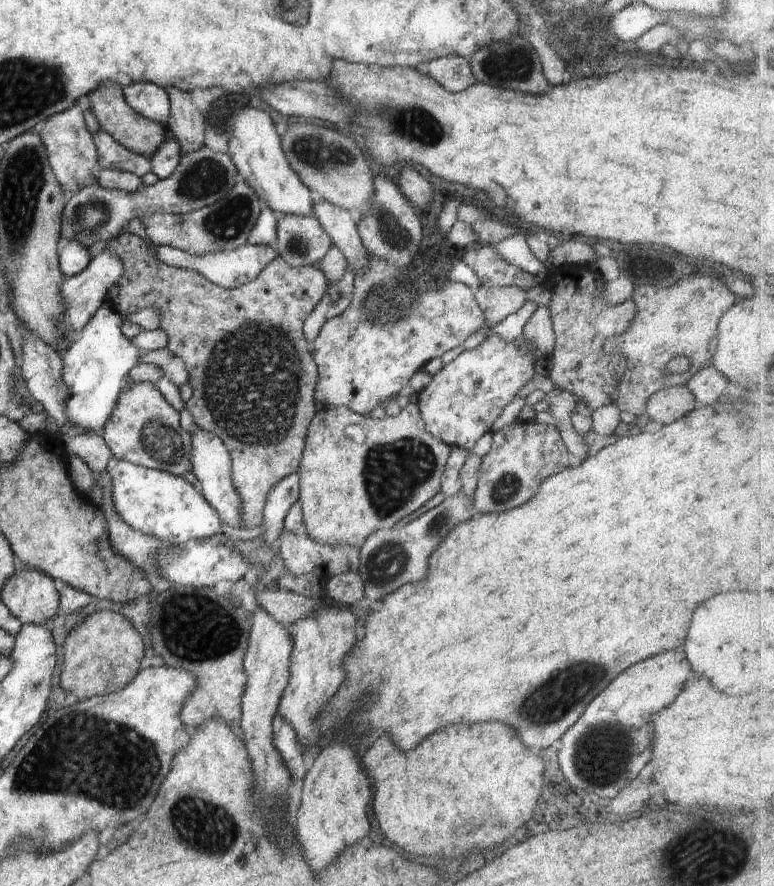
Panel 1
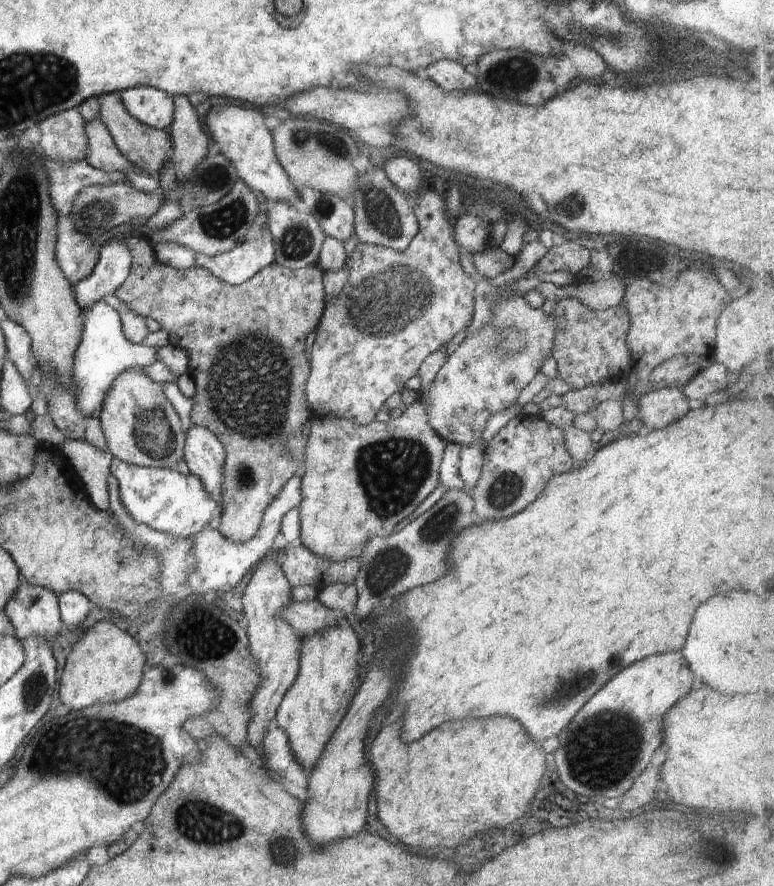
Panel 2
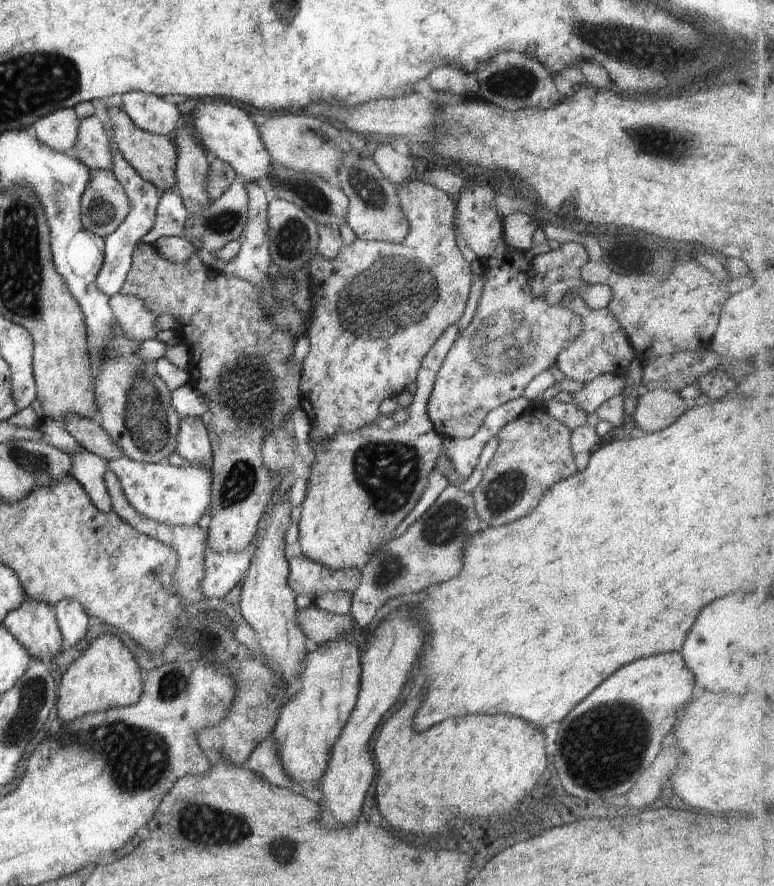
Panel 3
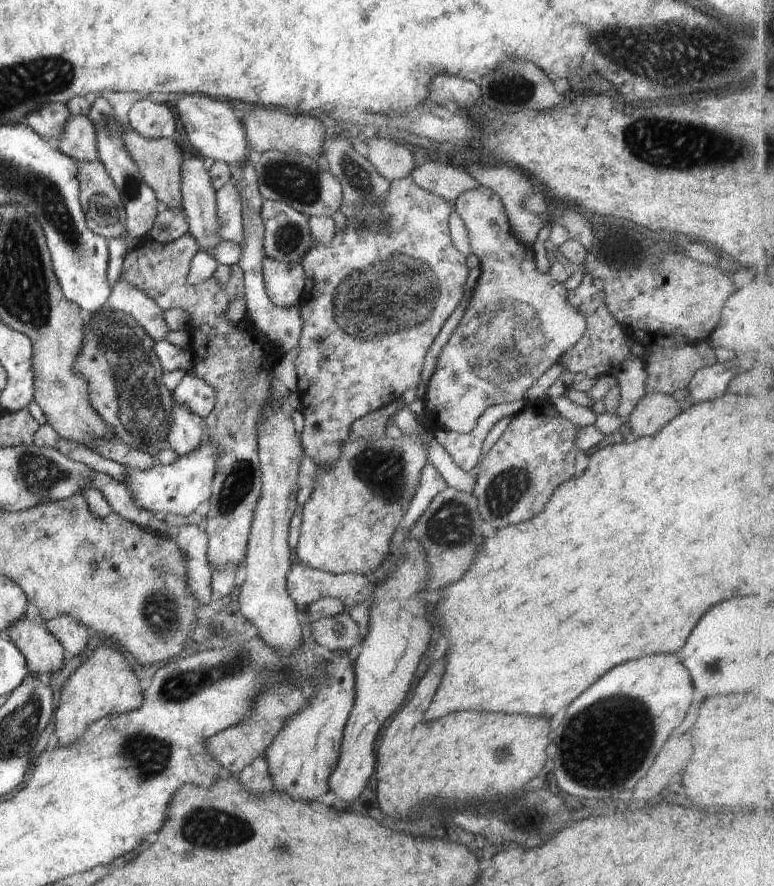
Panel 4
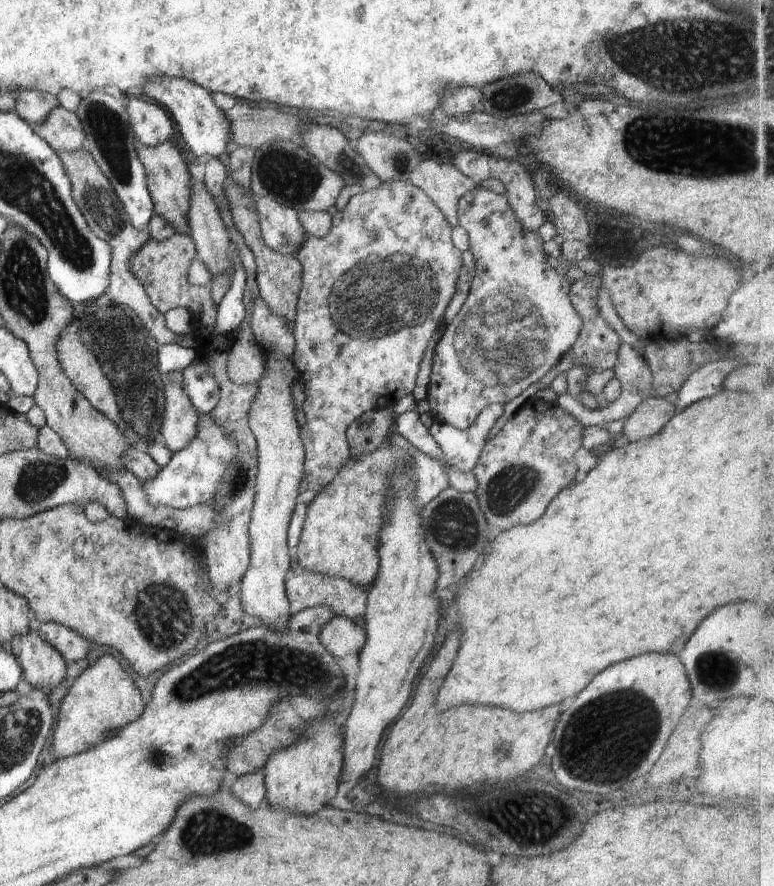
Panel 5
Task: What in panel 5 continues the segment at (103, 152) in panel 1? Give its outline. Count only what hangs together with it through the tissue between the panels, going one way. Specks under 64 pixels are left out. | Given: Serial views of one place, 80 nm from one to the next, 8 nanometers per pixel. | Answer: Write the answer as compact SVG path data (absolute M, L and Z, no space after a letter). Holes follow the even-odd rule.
M61 105L53 107L41 123L33 123L31 128L56 153L80 149L86 138L80 120Z

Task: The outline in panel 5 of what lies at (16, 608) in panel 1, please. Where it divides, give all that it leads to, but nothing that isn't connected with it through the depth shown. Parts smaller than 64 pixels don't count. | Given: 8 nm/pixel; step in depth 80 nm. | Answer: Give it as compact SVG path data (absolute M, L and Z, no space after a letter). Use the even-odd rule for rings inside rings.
M38 632L18 634L7 646L18 656L23 686L42 688L49 693L66 680L65 659L50 644L46 644Z

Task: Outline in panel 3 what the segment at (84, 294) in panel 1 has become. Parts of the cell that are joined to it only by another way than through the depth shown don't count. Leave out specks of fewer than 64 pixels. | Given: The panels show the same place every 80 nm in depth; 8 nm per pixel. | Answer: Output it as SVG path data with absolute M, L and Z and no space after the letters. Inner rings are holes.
M109 129L106 132L110 136L109 149L111 150L112 174L122 185L131 204L126 218L113 233L105 237L104 264L96 277L96 286L99 288L99 291L114 296L122 288L127 274L130 272L134 247L141 242L141 238L145 234L148 234L154 228L157 206L159 205L161 194L154 185L144 180L138 174L138 171L134 170L134 167L122 156L116 143L112 140L112 132Z

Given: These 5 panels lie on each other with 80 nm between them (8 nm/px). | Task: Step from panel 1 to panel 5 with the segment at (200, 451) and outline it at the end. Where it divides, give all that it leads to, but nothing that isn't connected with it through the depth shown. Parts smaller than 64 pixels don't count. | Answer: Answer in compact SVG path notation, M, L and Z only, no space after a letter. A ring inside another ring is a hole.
M170 372L164 380L164 420L160 434L166 447L176 453L194 440L200 416L184 392L182 372Z

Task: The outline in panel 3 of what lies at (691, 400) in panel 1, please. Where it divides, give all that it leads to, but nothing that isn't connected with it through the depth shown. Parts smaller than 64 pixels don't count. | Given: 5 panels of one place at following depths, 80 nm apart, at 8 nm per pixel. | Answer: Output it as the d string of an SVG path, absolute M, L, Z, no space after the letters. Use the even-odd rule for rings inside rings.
M662 389L643 391L628 426L638 426L642 432L652 434L670 426L689 406L679 393Z

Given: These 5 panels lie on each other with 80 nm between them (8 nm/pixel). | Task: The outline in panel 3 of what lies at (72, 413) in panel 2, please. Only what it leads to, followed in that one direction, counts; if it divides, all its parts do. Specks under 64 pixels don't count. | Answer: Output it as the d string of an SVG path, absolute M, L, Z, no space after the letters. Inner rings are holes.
M68 417L62 426L81 444L86 451L105 461L123 459L122 449L109 437L109 434L96 421L80 417Z

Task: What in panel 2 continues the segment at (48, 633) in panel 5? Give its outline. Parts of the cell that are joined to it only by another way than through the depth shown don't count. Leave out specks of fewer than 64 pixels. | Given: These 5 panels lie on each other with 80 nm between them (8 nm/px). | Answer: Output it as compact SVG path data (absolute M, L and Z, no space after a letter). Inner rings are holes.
M66 591L57 596L59 602L59 615L63 622L63 630L76 630L84 619L88 618L92 610L92 603L86 595L76 591Z

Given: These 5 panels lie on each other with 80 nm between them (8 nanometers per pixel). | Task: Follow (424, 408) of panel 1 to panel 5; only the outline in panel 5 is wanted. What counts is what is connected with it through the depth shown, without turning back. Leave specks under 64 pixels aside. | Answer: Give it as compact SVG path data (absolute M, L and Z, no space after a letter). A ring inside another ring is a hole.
M481 186L469 190L460 198L457 204L457 219L459 225L468 232L469 251L475 258L475 275L471 282L471 287L466 297L466 302L462 305L460 312L453 318L452 322L445 327L443 335L437 342L432 357L432 369L430 373L430 382L427 387L427 400L430 404L430 414L433 419L454 426L460 430L466 430L473 424L474 420L483 408L490 406L492 403L500 403L505 405L519 394L522 394L528 386L532 386L534 382L538 382L551 368L558 364L560 359L574 346L581 328L584 323L577 310L573 307L570 298L571 284L567 276L560 276L556 273L547 261L548 255L542 246L544 241L540 237L538 231L522 228L515 212L510 208L509 202L505 195L499 195L496 192L484 189Z

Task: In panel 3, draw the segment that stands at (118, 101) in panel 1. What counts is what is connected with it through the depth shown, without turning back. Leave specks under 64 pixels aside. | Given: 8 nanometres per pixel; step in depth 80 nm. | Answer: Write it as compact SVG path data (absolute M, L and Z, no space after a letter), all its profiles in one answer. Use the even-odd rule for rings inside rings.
M111 107L107 109L112 123L112 140L116 143L118 150L122 153L122 156L134 167L134 170L138 171L138 174L144 180L154 185L160 194L170 191L172 188L175 190L175 166L177 161L177 148L174 144L174 138L166 135L153 135L144 132L139 129L125 112L120 112L118 108Z

